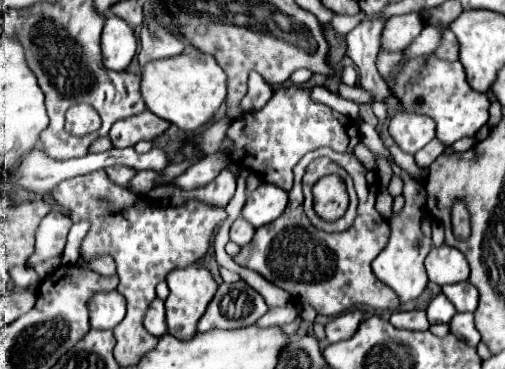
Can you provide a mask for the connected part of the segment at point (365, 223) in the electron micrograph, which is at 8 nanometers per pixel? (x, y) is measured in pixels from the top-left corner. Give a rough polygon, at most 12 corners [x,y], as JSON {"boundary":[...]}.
{"boundary":[[354,154],[336,160],[360,200],[348,232],[324,234],[290,202],[232,256],[338,316],[400,306],[372,272],[388,242],[378,178]]}

